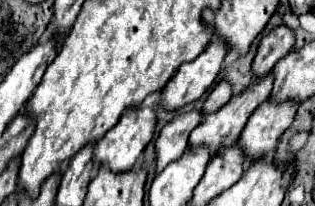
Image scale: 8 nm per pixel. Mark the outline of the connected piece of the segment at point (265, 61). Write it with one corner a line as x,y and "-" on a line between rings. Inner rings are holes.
286,26
274,28
266,34
258,46
258,54
252,62
252,72
256,76
266,76
278,60
282,60
294,46
294,34

